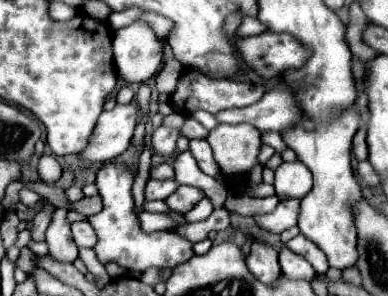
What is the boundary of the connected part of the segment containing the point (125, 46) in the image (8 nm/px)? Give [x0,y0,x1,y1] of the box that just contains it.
[113,22,163,84]

